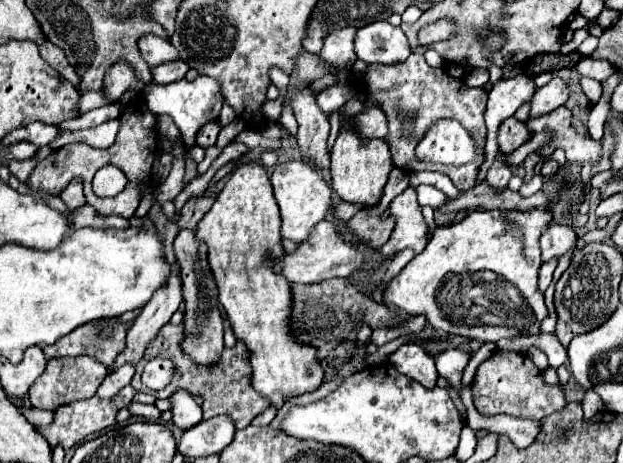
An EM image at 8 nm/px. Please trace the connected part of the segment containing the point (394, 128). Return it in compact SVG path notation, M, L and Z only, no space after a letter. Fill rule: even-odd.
M410 56L402 64L370 64L366 74L362 76L350 76L348 84L352 88L362 88L368 92L368 98L374 106L382 108L382 112L388 118L388 134L384 136L384 142L390 148L392 164L404 172L416 172L416 170L436 170L446 176L450 176L452 184L458 190L470 190L478 184L478 170L484 162L484 142L486 142L486 130L484 130L484 102L488 100L488 94L484 88L468 88L462 80L448 78L442 68L430 68L424 56ZM440 118L458 120L468 134L474 140L476 146L476 158L464 166L446 166L446 164L426 164L418 162L416 158L416 144L424 138L426 130L438 122Z

